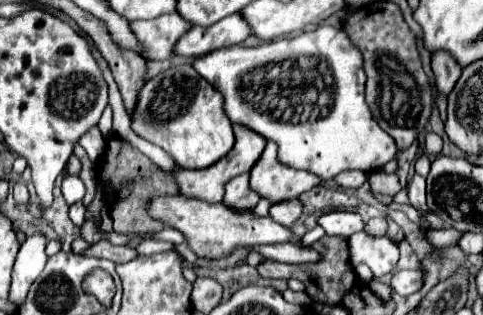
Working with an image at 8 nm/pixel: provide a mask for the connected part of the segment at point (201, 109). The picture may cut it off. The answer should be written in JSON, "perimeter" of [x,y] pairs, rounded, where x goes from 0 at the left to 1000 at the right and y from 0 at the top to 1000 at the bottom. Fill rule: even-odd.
{"perimeter":[[[369,206],[306,251],[273,371],[273,410],[331,460],[381,537],[422,537],[472,492],[484,460],[480,390],[464,359],[460,295],[414,244],[398,206]]]}

